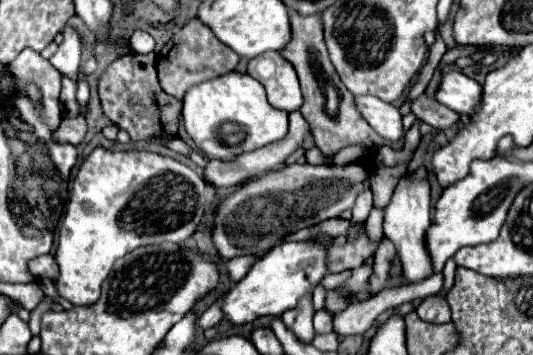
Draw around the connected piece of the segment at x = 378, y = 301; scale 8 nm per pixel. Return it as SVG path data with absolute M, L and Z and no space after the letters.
M438 272L432 278L424 280L422 284L414 284L414 286L402 284L396 288L384 288L376 296L356 300L346 310L338 312L334 316L334 332L342 336L364 334L374 324L374 320L388 308L400 306L414 298L426 298L430 294L436 294L442 290L442 286L444 286L444 274Z

